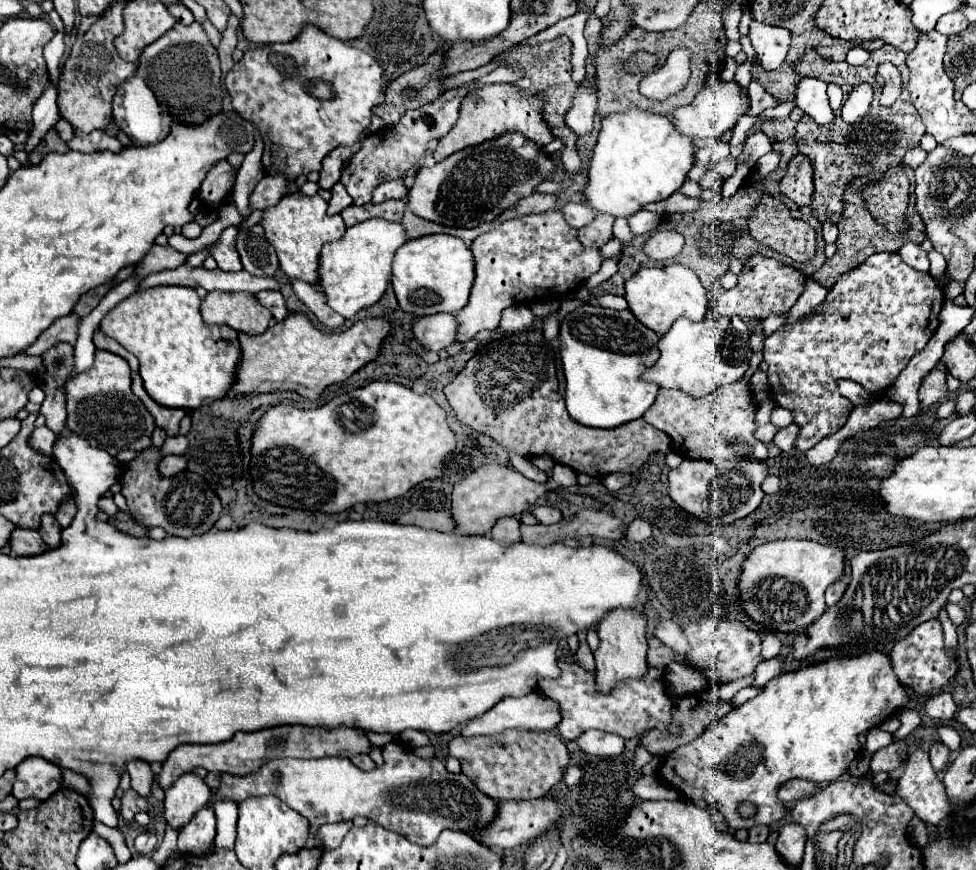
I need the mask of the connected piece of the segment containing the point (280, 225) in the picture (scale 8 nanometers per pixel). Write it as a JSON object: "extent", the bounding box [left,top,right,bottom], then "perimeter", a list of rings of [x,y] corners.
{"extent":[261,191,345,283],"perimeter":[[[299,191],[287,193],[277,205],[265,209],[261,227],[265,229],[267,241],[275,247],[281,271],[291,281],[305,281],[305,283],[317,283],[319,277],[319,251],[323,243],[337,241],[345,235],[345,223],[341,215],[329,217],[327,213],[327,201],[323,201],[319,195],[307,197]]]}

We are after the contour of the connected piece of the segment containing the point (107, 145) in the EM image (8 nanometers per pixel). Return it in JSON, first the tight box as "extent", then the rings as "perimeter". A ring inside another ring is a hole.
{"extent":[67,131,121,153],"perimeter":[[[91,131],[87,137],[73,137],[71,141],[67,141],[67,147],[71,151],[81,151],[81,153],[93,153],[93,151],[119,151],[121,143],[107,135],[105,131]]]}

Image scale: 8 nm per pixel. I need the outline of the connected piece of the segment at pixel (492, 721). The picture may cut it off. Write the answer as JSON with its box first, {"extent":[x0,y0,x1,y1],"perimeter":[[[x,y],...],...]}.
{"extent":[463,693,561,737],"perimeter":[[[529,693],[523,697],[505,697],[503,701],[499,701],[499,705],[495,705],[493,709],[489,709],[487,713],[483,713],[481,717],[475,717],[471,721],[467,721],[463,725],[463,737],[473,737],[473,735],[495,735],[495,733],[503,733],[505,729],[527,729],[527,731],[551,731],[559,725],[561,721],[561,713],[559,713],[559,705],[555,705],[555,701],[551,701],[549,697],[543,697],[541,693]]]}

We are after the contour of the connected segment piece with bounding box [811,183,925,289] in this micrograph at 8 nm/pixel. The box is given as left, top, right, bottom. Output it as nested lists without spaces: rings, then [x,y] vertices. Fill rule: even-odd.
[[[853,183],[853,187],[847,191],[845,209],[843,209],[843,215],[841,215],[841,219],[839,219],[839,223],[837,223],[837,227],[839,227],[839,237],[837,237],[837,243],[835,243],[835,245],[837,245],[837,253],[835,253],[831,259],[827,259],[827,261],[811,275],[811,279],[813,279],[815,283],[819,283],[819,285],[831,289],[839,275],[843,275],[843,273],[851,271],[853,267],[861,265],[863,261],[865,261],[867,257],[871,257],[873,253],[879,253],[879,251],[897,253],[897,251],[903,247],[903,243],[907,243],[907,241],[915,241],[915,243],[921,245],[923,239],[925,239],[925,225],[923,225],[919,213],[907,213],[907,217],[909,217],[909,223],[911,223],[911,225],[909,225],[909,229],[907,229],[905,233],[899,233],[899,235],[887,233],[873,217],[863,217],[863,201],[861,201],[861,197],[857,195],[857,183]]]

